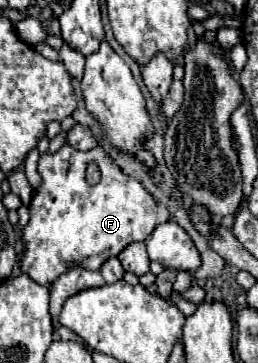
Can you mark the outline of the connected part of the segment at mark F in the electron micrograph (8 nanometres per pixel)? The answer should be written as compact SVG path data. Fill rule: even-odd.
M68 143L56 153L46 151L38 161L38 173L42 181L30 201L30 221L22 229L26 251L20 261L22 271L36 283L52 285L66 271L66 265L82 265L98 271L108 257L152 235L156 227L156 199L136 177L124 173L100 145L86 153L76 151ZM90 161L100 167L102 177L98 185L90 185L84 179Z

